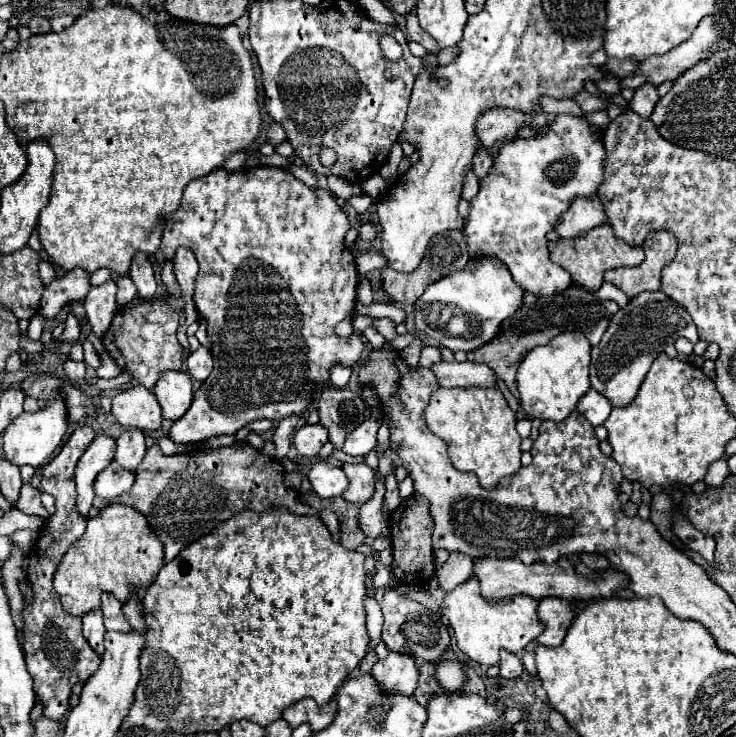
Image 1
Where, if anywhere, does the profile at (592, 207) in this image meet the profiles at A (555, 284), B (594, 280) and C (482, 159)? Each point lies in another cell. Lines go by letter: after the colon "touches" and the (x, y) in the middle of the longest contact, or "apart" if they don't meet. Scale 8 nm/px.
A: touches (570, 205)
B: touches (584, 231)
C: apart

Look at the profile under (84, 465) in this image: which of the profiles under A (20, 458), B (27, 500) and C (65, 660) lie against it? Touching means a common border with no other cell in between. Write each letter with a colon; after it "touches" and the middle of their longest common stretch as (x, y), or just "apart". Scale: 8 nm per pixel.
A: apart
B: apart
C: touches (75, 482)

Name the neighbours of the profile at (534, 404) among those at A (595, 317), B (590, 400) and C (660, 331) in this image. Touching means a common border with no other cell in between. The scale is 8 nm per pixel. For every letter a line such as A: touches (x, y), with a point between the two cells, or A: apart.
A: touches (553, 338)
B: touches (581, 398)
C: touches (589, 368)

